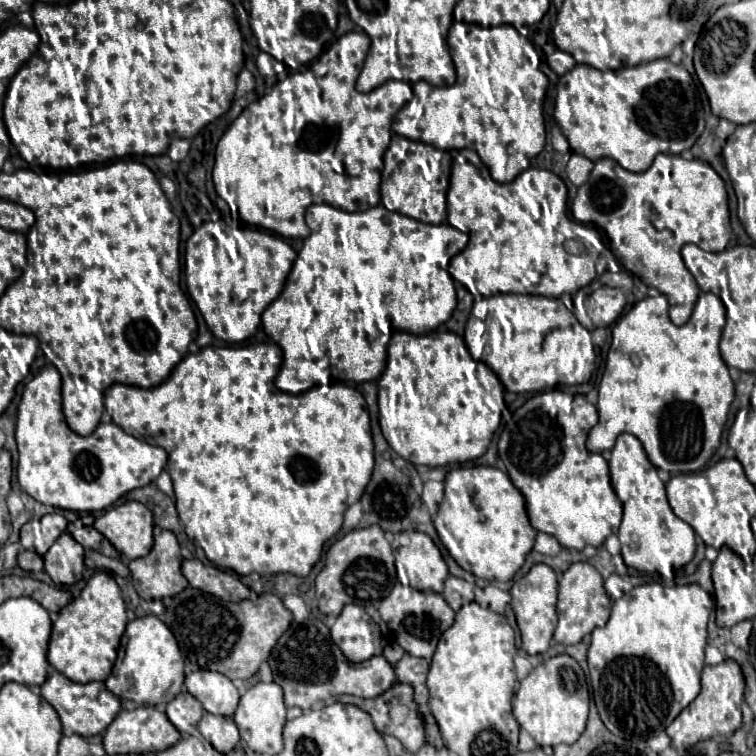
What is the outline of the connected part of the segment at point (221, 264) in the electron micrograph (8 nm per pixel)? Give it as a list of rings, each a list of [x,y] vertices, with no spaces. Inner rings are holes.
[[[223,220],[207,221],[185,245],[187,293],[219,341],[241,343],[255,335],[261,313],[281,293],[295,257],[291,245],[277,235],[249,227],[231,229]]]

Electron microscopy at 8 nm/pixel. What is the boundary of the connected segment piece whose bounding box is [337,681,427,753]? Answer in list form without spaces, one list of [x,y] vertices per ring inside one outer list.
[[[395,683],[393,687],[389,687],[385,693],[373,697],[373,699],[363,699],[363,697],[351,697],[351,695],[339,695],[337,701],[341,703],[351,703],[359,709],[363,709],[365,713],[371,715],[375,729],[381,735],[393,735],[401,741],[401,745],[405,747],[407,753],[417,753],[423,745],[427,745],[427,733],[425,733],[425,723],[419,715],[419,705],[413,699],[413,687],[407,683]]]

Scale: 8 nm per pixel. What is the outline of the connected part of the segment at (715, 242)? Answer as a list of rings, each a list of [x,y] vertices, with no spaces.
[[[661,153],[643,173],[625,171],[613,159],[599,159],[589,183],[579,187],[571,213],[581,223],[601,227],[623,267],[669,299],[669,317],[675,325],[687,323],[699,295],[699,287],[683,262],[681,247],[695,243],[703,251],[723,251],[731,239],[723,179],[709,163],[687,161],[679,155]]]

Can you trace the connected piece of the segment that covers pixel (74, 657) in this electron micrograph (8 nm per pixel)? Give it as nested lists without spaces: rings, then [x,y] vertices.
[[[99,571],[87,581],[81,595],[59,611],[59,617],[53,623],[47,659],[59,673],[75,683],[105,681],[117,659],[117,647],[125,625],[127,615],[121,589],[111,573]]]

